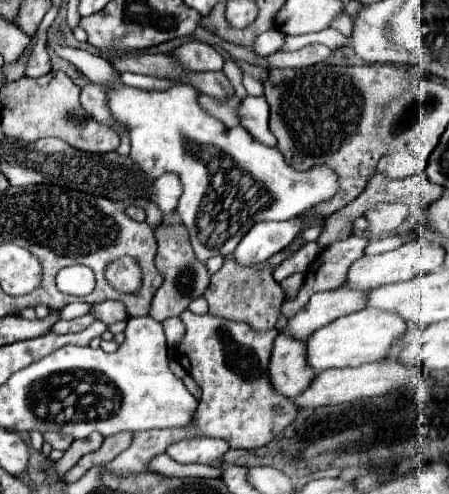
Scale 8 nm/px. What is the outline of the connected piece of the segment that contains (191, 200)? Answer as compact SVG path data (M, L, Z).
M48 45L48 47L52 47L60 57L68 59L70 63L74 63L76 69L78 69L80 73L84 73L94 85L104 85L104 87L108 87L106 93L108 93L108 107L110 107L110 113L112 113L112 117L114 117L118 123L122 123L122 125L126 127L128 137L130 137L130 143L132 143L130 159L138 165L138 169L146 175L146 179L154 181L154 179L158 179L158 175L162 175L162 173L176 173L176 175L180 177L180 183L182 183L182 197L180 197L180 201L178 201L178 213L180 213L180 217L182 217L182 221L184 221L184 225L186 225L186 229L188 229L188 233L190 233L192 249L194 249L194 253L196 253L196 257L198 257L200 261L206 261L206 259L214 257L216 251L218 251L220 255L230 255L230 253L236 249L236 245L240 243L242 235L246 235L246 231L250 231L250 227L252 227L254 223L292 219L292 217L302 215L302 213L306 213L308 209L316 207L316 203L322 203L322 201L326 201L326 199L332 199L332 197L338 193L338 175L336 175L336 171L330 171L330 167L326 167L326 165L314 165L314 167L310 167L310 169L306 169L306 171L298 171L298 169L290 167L290 163L286 163L286 159L284 159L284 155L278 151L278 147L266 147L266 145L254 141L254 139L250 137L250 133L248 133L246 129L242 129L242 127L228 129L222 121L218 121L218 119L212 117L208 111L204 111L204 109L200 107L200 103L198 103L198 95L200 95L198 89L194 89L194 87L190 87L190 85L184 85L184 83L174 85L172 89L166 89L166 91L142 91L142 89L134 89L134 87L124 85L124 83L120 81L120 75L112 69L112 65L110 65L106 59L98 57L98 55L92 55L92 53L82 51L82 49L72 49L72 47L58 47L58 45Z

